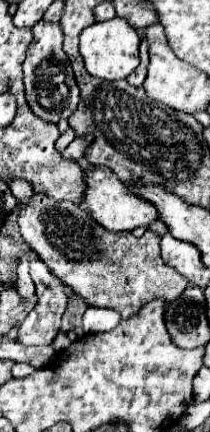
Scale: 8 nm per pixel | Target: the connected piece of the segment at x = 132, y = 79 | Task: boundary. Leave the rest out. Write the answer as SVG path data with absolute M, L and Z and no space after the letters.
M142 40L142 44L140 44L140 64L138 64L138 68L126 78L128 84L132 84L132 86L142 86L142 82L144 82L144 78L146 78L146 68L148 68L148 46L146 46L146 40Z

